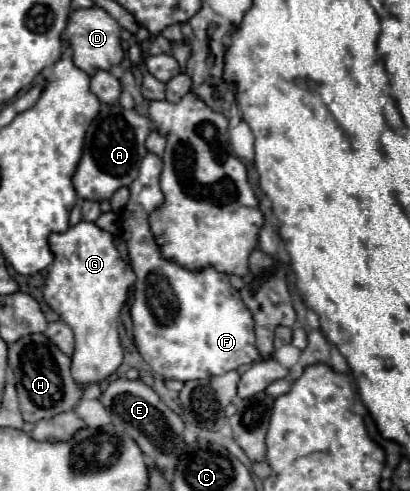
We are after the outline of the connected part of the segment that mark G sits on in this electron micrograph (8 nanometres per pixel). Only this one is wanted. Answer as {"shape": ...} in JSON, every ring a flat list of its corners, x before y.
{"shape":[[80,221,64,233,48,237,54,263,44,285,46,303,72,327,76,349,72,355,72,375,82,385,102,381,122,363,122,347,118,339,118,315,128,299,136,273,120,257,114,235,102,231,92,221]]}

